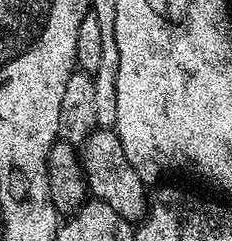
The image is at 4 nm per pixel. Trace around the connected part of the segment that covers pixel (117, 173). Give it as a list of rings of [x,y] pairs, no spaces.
[[[111,128],[94,129],[81,145],[81,161],[88,191],[98,201],[109,204],[109,208],[113,208],[113,212],[126,222],[138,223],[147,213],[148,191],[143,190],[144,179],[135,171],[133,164],[129,164],[118,133]]]

